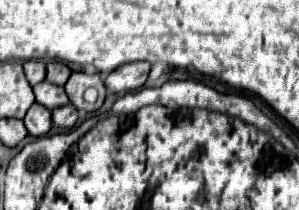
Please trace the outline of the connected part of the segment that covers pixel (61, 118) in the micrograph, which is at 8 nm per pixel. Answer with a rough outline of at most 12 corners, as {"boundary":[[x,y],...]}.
{"boundary":[[73,105],[53,109],[53,123],[61,129],[75,127],[79,111]]}

